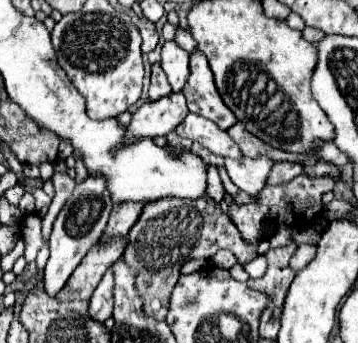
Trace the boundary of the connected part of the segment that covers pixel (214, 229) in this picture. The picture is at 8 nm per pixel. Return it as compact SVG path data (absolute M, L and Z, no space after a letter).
M160 198L150 202L132 226L124 252L126 262L132 262L138 268L138 290L142 290L146 312L164 320L168 298L180 276L180 266L192 258L212 258L222 248L232 250L240 264L256 258L256 246L242 242L242 236L234 230L230 218L212 198Z

